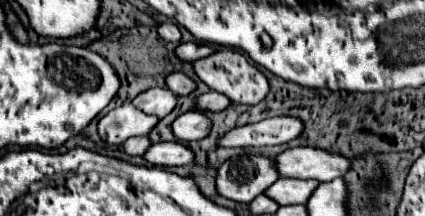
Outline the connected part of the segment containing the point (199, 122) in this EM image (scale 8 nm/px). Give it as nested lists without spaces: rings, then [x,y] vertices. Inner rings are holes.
[[[187,111],[173,123],[173,133],[179,141],[205,139],[211,133],[211,119],[203,111]]]

